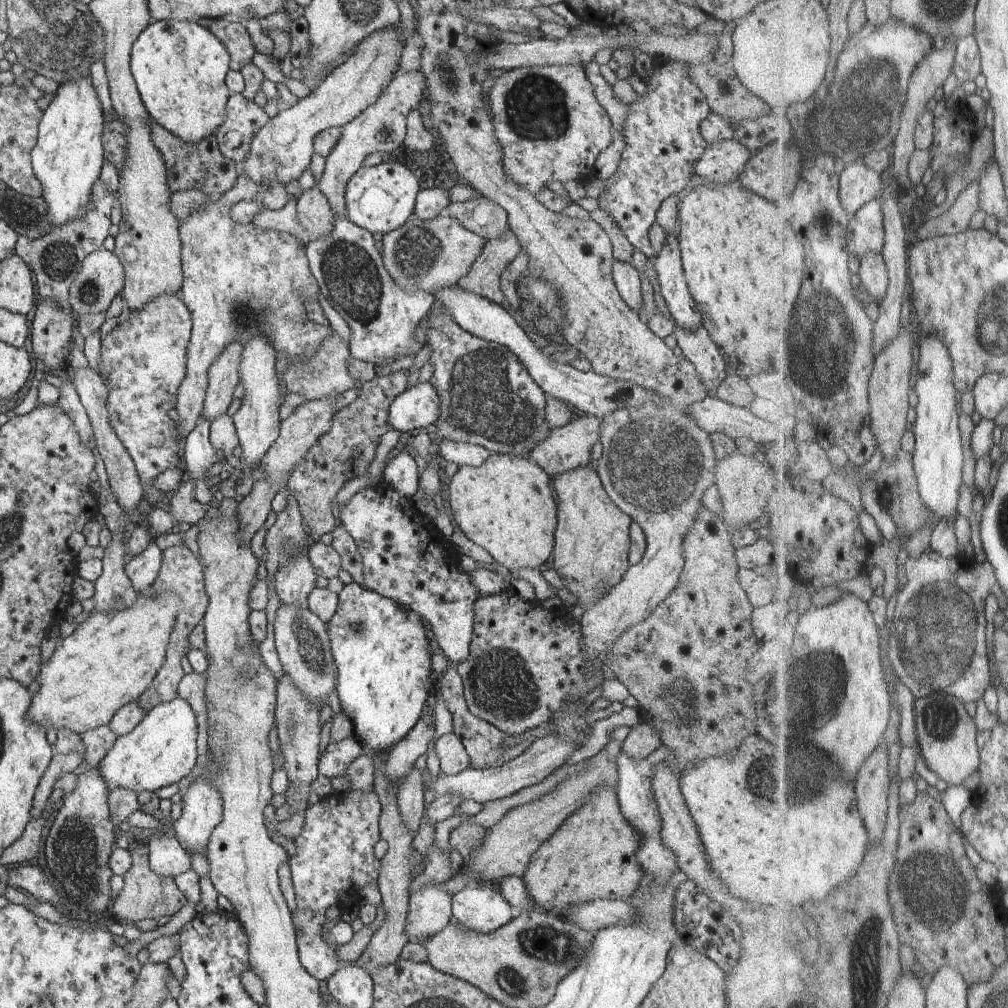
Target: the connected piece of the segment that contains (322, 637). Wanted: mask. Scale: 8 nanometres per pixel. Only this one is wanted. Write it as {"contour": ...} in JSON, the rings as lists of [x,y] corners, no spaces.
{"contour":[[[281,604],[275,610],[273,631],[274,647],[283,673],[299,692],[307,694],[306,698],[312,701],[318,711],[321,710],[336,680],[326,624],[306,608]]]}

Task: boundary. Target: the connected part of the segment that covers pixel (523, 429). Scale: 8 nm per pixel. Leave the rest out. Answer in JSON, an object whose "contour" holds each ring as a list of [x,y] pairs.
{"contour":[[[443,310],[434,313],[430,311],[424,318],[425,337],[423,344],[429,348],[429,358],[427,362],[433,368],[429,384],[435,388],[437,398],[439,398],[439,417],[430,427],[435,433],[435,442],[431,442],[429,449],[429,462],[418,479],[418,486],[423,491],[425,499],[431,500],[437,492],[440,492],[437,466],[437,442],[439,440],[449,440],[449,442],[461,442],[481,446],[490,454],[513,455],[525,457],[529,450],[543,442],[545,436],[551,432],[544,418],[544,406],[546,398],[537,384],[529,378],[525,372],[523,364],[503,346],[479,339],[467,332],[464,332],[451,320]]]}

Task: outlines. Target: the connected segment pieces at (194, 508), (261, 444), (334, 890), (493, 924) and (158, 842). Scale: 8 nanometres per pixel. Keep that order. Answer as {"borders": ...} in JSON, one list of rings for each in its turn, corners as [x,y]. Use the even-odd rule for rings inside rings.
{"borders":[[[[191,480],[180,482],[178,490],[166,497],[164,506],[178,523],[186,522],[190,526],[201,520],[206,513],[205,505],[197,502],[193,494]]],[[[253,336],[245,346],[242,346],[239,362],[238,382],[241,382],[245,392],[241,398],[241,406],[232,416],[232,422],[238,437],[238,446],[242,451],[237,468],[240,475],[234,488],[237,496],[242,498],[250,494],[249,490],[253,486],[250,473],[255,468],[255,464],[263,458],[269,446],[277,439],[280,426],[278,407],[281,398],[279,397],[279,382],[277,382],[274,370],[277,353],[273,352],[273,348],[269,346],[271,344],[263,336]]],[[[373,791],[329,794],[306,808],[301,832],[294,838],[295,854],[288,858],[295,896],[295,910],[290,918],[299,963],[319,984],[323,985],[336,972],[338,964],[335,950],[319,934],[325,911],[333,904],[343,908],[358,890],[378,880],[380,860],[373,856],[373,846],[380,840],[380,813],[380,801]]],[[[478,883],[465,885],[452,895],[450,912],[451,921],[480,934],[507,924],[515,913],[498,887]]],[[[160,832],[145,840],[148,866],[159,876],[174,878],[191,868],[190,856],[170,832]]]]}

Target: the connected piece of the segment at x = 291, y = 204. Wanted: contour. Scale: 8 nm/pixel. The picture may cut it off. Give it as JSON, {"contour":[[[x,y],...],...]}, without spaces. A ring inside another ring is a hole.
{"contour":[[[293,198],[289,199],[285,206],[279,210],[259,210],[253,216],[250,224],[261,228],[261,230],[273,230],[289,234],[303,244],[309,241],[307,232],[301,228],[301,224],[297,220],[296,200]]]}

